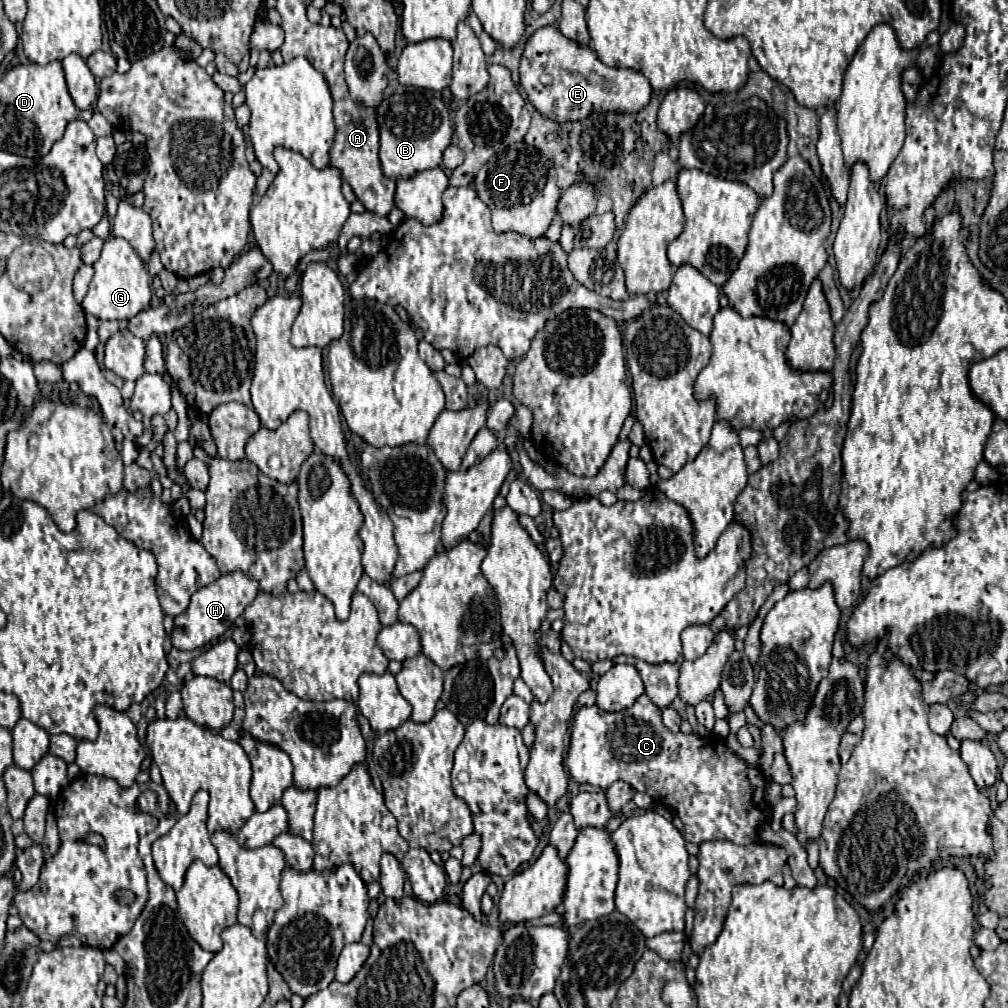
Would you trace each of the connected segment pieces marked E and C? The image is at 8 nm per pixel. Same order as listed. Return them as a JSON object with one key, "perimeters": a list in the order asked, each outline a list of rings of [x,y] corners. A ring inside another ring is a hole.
{"perimeters":[[[[556,26],[536,30],[524,48],[520,62],[520,82],[528,100],[538,112],[556,122],[582,120],[590,112],[638,112],[650,102],[650,82],[642,72],[632,68],[610,68],[602,64],[590,46],[582,46],[566,36]],[[540,74],[552,74],[552,86],[540,82]]],[[[646,694],[622,712],[602,712],[596,704],[580,706],[572,720],[566,766],[578,784],[588,782],[606,790],[612,782],[624,780],[634,790],[650,794],[654,802],[674,808],[684,822],[690,818],[684,838],[694,844],[730,840],[746,846],[758,838],[756,828],[770,816],[764,798],[768,780],[758,768],[734,754],[716,734],[700,738],[670,732],[662,724],[662,710]]]]}

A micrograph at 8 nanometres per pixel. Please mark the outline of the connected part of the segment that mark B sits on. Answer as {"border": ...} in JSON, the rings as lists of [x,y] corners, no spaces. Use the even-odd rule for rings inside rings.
{"border":[[[394,76],[378,106],[380,124],[380,162],[388,178],[410,178],[420,170],[438,168],[442,164],[442,152],[452,140],[452,122],[442,98],[428,90],[402,86]]]}

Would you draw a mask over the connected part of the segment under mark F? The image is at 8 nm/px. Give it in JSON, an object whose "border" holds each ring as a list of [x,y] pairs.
{"border":[[[516,142],[504,152],[492,156],[480,168],[474,186],[482,202],[492,210],[492,226],[496,232],[514,230],[532,240],[544,236],[552,224],[562,194],[556,184],[556,168],[552,160],[524,142]]]}

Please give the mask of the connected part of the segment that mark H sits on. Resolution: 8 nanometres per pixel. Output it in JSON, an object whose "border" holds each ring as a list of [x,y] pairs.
{"border":[[[240,570],[220,576],[216,582],[200,588],[198,592],[194,592],[188,610],[174,618],[174,628],[170,632],[172,646],[178,650],[196,650],[206,642],[220,638],[226,630],[232,628],[236,618],[244,614],[244,608],[256,598],[256,594],[258,594],[256,580],[250,580]]]}

